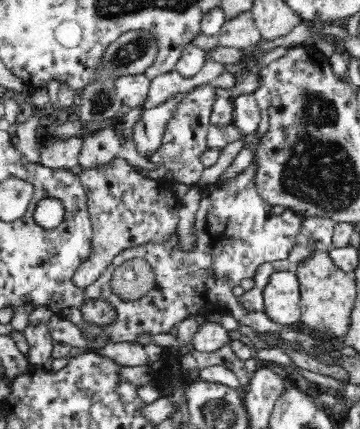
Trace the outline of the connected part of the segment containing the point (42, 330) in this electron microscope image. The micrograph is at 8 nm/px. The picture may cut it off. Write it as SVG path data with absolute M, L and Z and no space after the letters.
M38 324L37 326L27 326L23 330L25 338L29 343L29 361L37 365L39 369L50 372L51 365L54 361L52 354L54 341L51 338L47 325Z

